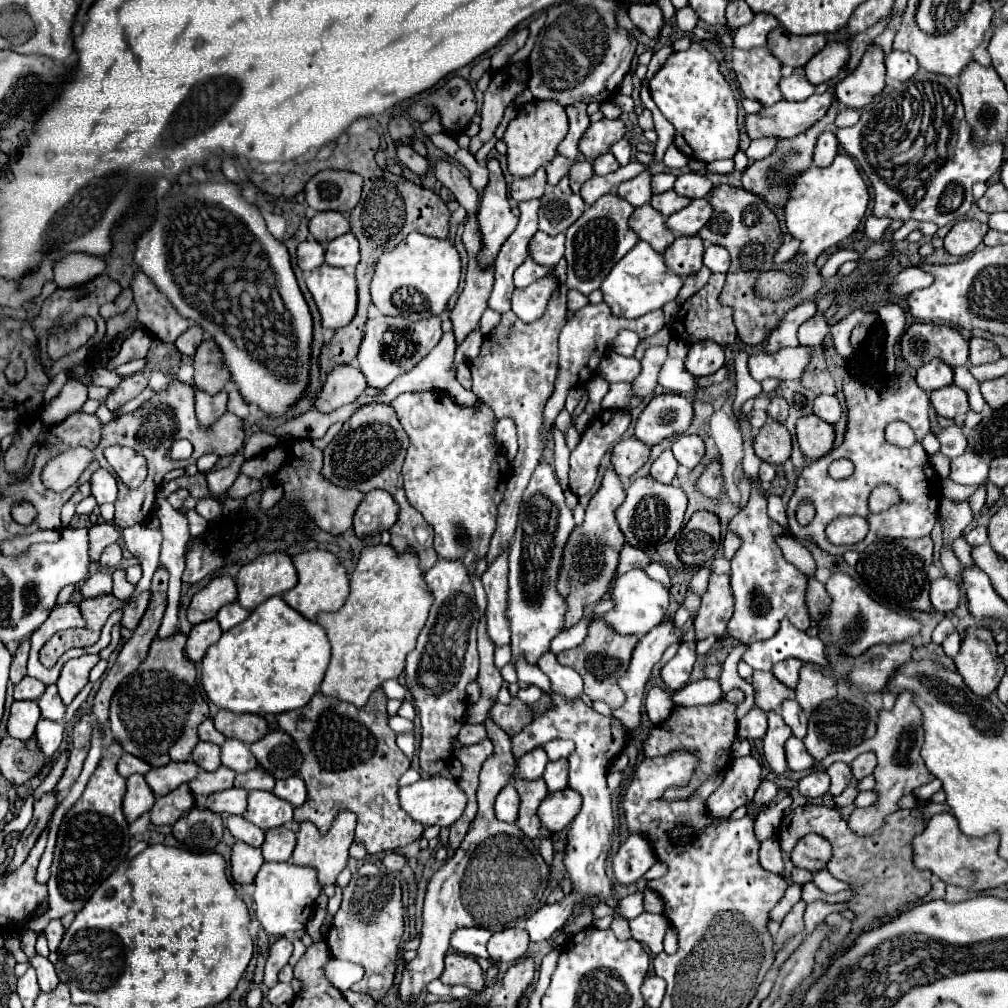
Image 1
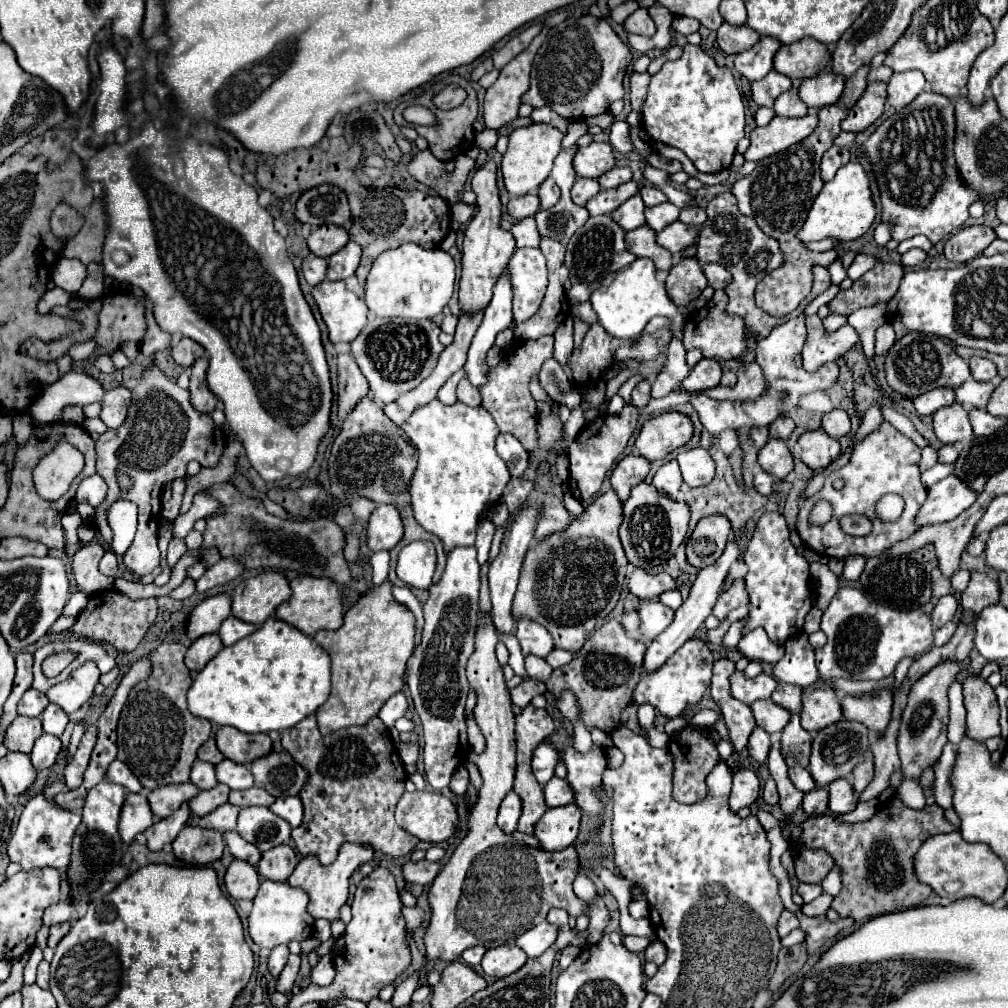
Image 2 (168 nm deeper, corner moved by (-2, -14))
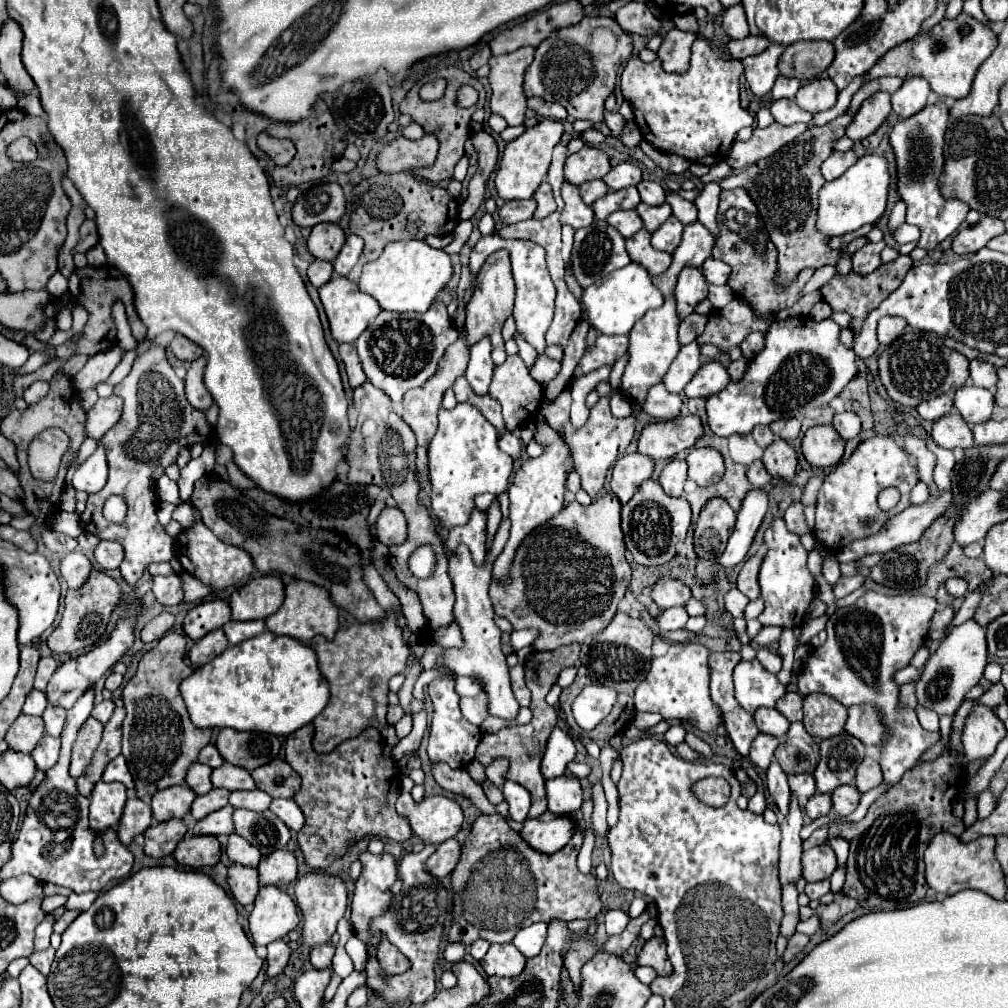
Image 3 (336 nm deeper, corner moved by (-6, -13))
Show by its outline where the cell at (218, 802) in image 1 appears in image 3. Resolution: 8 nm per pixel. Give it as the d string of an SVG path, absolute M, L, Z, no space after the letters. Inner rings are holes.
M228 805L204 819L200 819L194 825L194 835L230 835L234 831L234 823L232 823L232 811L234 807Z

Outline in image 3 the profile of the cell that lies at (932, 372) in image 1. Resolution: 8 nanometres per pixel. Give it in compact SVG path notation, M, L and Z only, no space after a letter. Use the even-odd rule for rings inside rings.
M940 395L936 399L930 399L930 401L924 401L916 407L918 415L922 419L928 419L928 421L936 421L940 419L942 415L950 413L952 411L952 397L950 395Z

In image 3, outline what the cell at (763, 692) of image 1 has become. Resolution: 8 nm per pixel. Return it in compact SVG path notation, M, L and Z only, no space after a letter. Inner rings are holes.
M764 707L758 709L754 713L754 721L762 733L768 733L774 737L784 737L790 727L790 723L784 719L784 715L780 715L776 709L764 709Z

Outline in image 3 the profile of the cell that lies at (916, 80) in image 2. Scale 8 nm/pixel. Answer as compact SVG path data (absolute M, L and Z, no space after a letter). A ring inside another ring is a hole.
M920 77L906 79L900 91L892 95L892 109L902 119L908 119L926 107L928 95L930 95L930 85L926 79Z

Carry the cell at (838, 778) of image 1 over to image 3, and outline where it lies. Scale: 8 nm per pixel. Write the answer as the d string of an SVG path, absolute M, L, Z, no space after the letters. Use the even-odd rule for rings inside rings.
M842 785L832 793L832 811L836 815L850 815L860 801L860 791L854 785Z

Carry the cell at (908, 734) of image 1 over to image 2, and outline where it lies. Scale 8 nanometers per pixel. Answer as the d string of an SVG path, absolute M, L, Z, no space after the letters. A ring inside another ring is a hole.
M944 662L938 668L932 668L928 674L924 674L916 684L912 686L908 694L908 704L902 714L902 724L898 732L898 754L900 754L900 770L902 780L916 780L920 782L922 772L926 768L932 768L934 762L940 758L946 738L946 724L948 724L948 696L946 690L950 682L960 674L962 664L958 662Z

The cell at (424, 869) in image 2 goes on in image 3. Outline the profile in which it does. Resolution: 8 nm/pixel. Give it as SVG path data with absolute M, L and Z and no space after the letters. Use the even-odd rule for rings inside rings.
M456 839L444 841L442 845L438 845L436 853L430 855L428 859L428 871L432 871L432 875L436 877L448 877L454 867L458 865L460 859L460 843Z

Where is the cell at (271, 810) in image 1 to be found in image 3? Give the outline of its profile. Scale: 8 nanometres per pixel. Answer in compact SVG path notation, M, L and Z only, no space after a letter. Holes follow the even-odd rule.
M236 809L234 811L234 833L244 837L250 845L254 845L262 855L270 855L286 847L290 841L290 829L276 817L272 811L248 811Z

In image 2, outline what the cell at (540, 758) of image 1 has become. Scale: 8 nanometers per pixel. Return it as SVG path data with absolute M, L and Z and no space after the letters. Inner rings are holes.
M542 742L536 746L534 756L532 756L532 772L538 784L544 786L554 776L554 768L558 760L560 760L560 754L550 742Z

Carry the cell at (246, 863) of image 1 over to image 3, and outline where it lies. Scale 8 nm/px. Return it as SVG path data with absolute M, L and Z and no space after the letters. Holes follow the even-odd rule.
M232 863L228 869L228 887L232 891L232 897L238 903L242 903L242 905L254 903L254 897L260 889L258 871L252 867L240 867L240 865Z

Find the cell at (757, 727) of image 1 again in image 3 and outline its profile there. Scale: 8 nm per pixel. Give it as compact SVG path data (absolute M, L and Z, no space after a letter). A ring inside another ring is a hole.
M758 733L758 737L752 741L752 747L750 747L750 761L766 771L772 757L774 757L774 751L778 747L778 739L772 737L772 735L764 735L764 733Z

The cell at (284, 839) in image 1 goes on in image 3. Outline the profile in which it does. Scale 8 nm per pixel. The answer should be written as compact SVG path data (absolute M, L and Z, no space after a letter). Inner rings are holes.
M274 851L260 859L258 865L260 885L286 887L296 879L296 857L290 851Z

